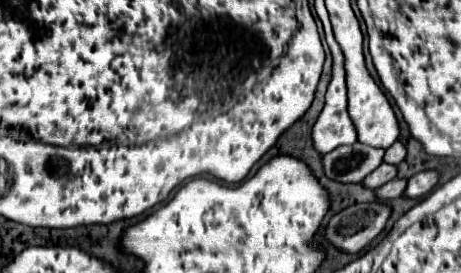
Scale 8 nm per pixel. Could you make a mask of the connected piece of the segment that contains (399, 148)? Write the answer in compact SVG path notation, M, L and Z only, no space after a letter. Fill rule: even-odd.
M396 141L392 147L386 149L384 161L386 161L386 163L394 163L394 165L398 165L400 161L404 161L404 157L406 157L406 145L404 145L402 141Z

